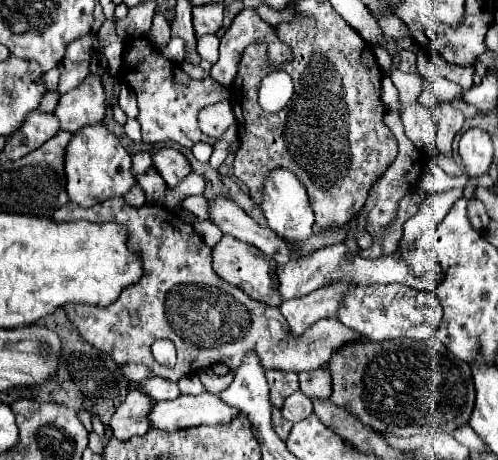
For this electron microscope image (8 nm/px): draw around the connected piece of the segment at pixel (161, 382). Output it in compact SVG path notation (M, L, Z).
M150 377L150 379L142 381L142 383L130 381L128 391L134 391L134 389L140 389L150 399L172 399L172 397L178 397L180 395L178 385L172 383L172 381L166 381L162 377Z

